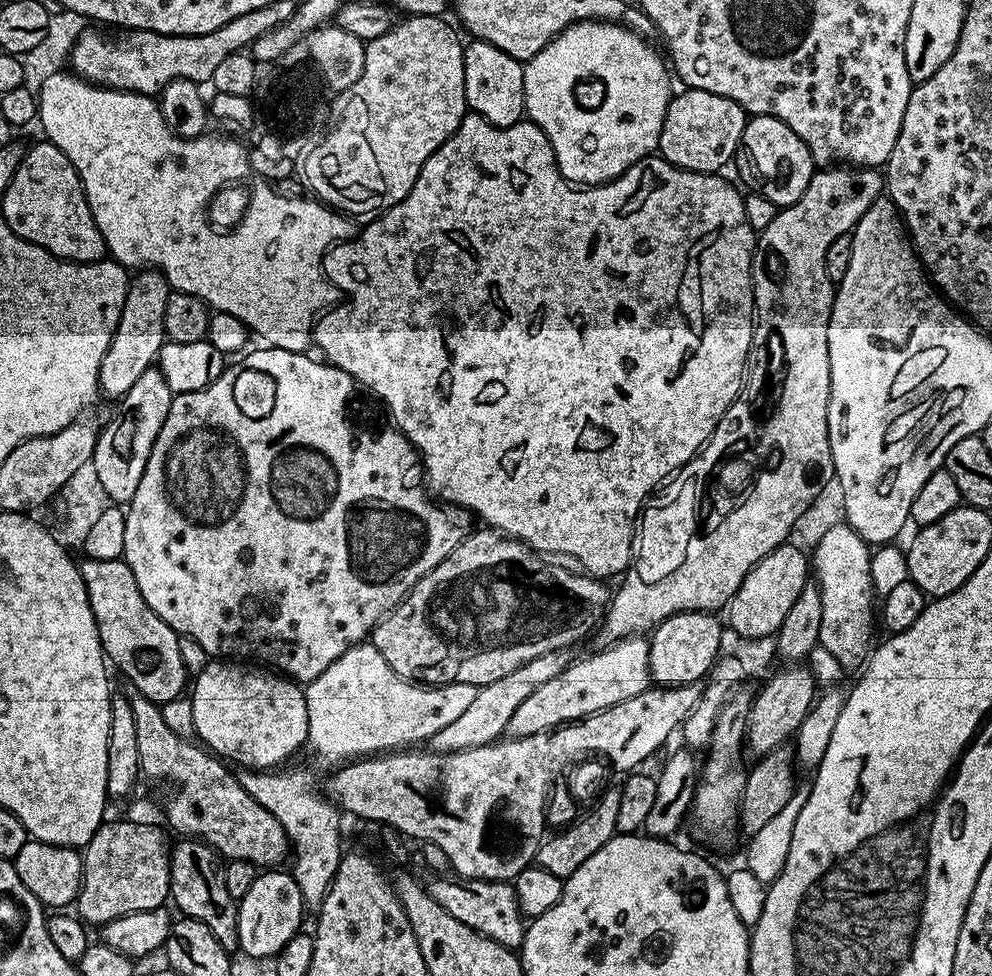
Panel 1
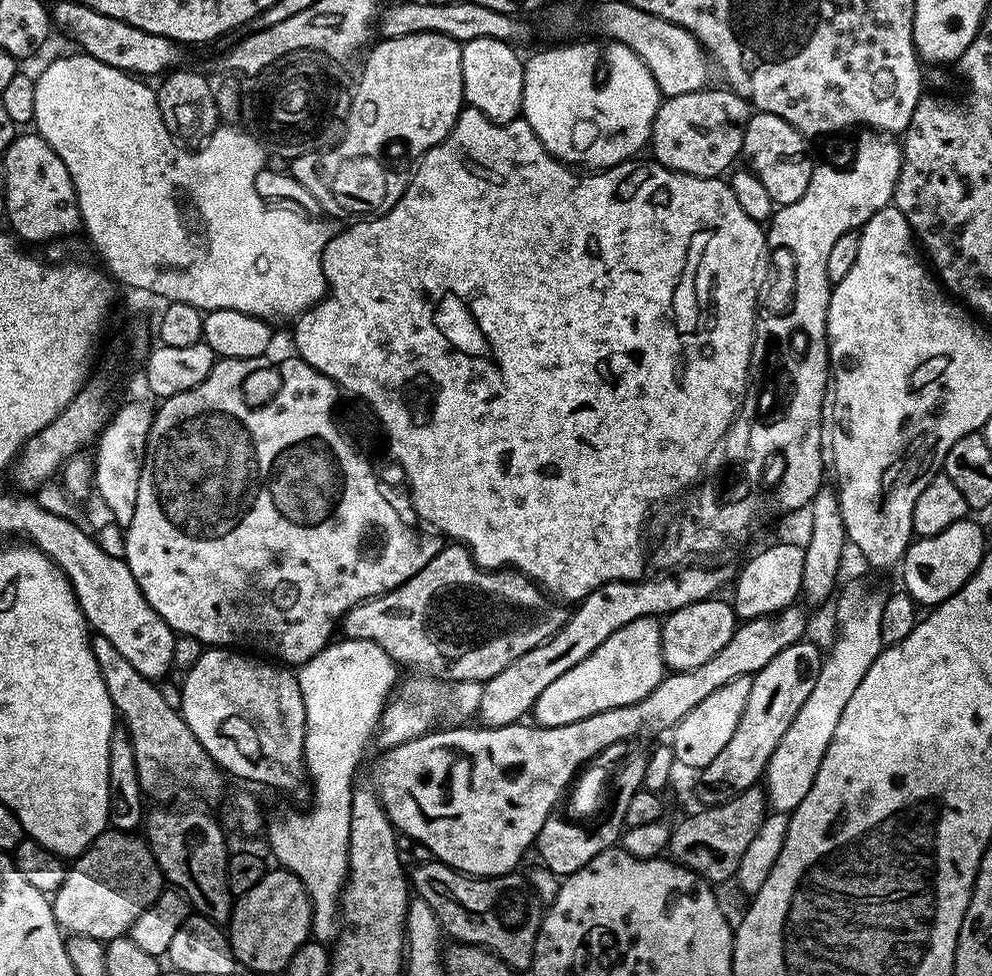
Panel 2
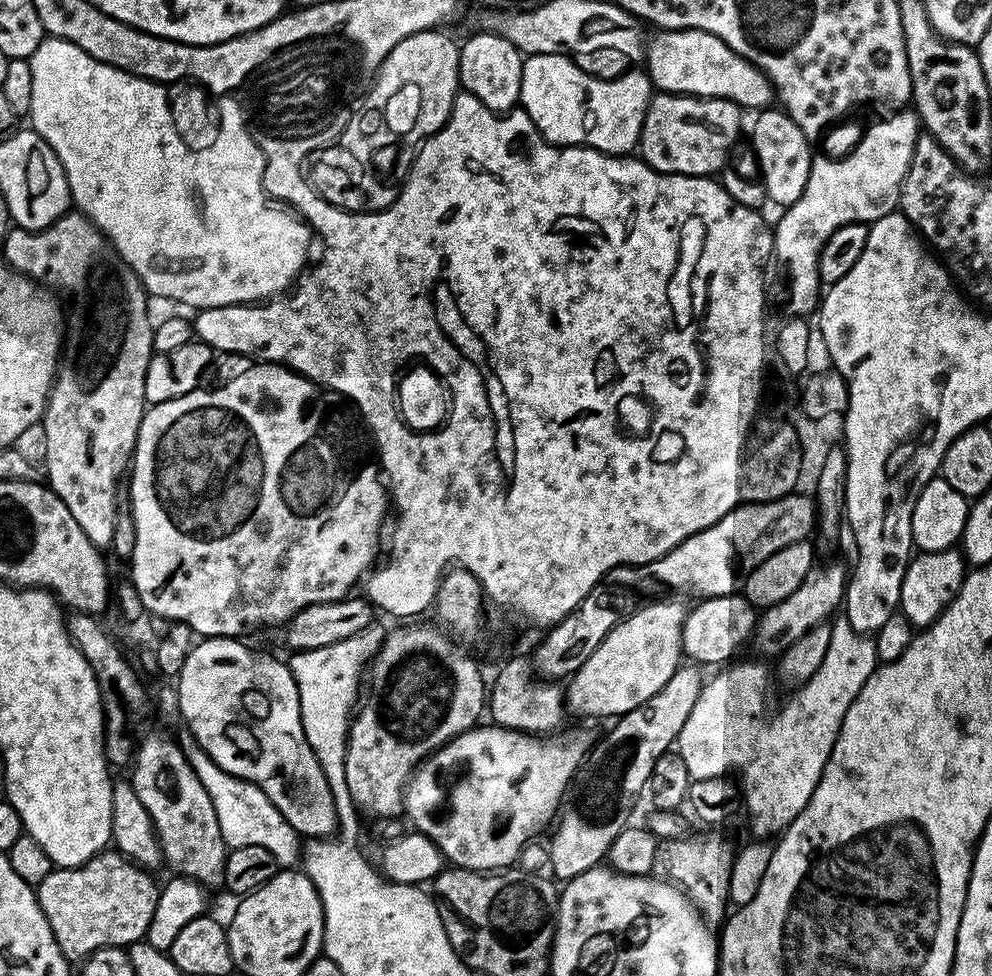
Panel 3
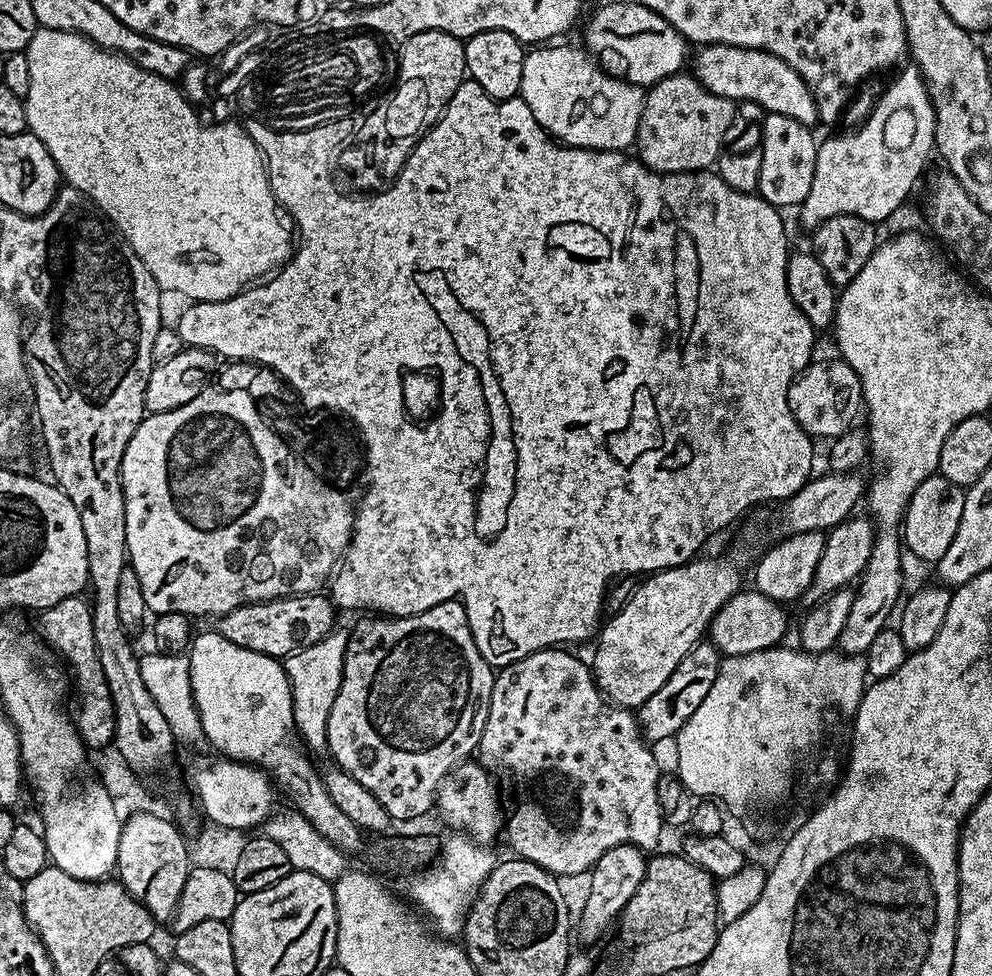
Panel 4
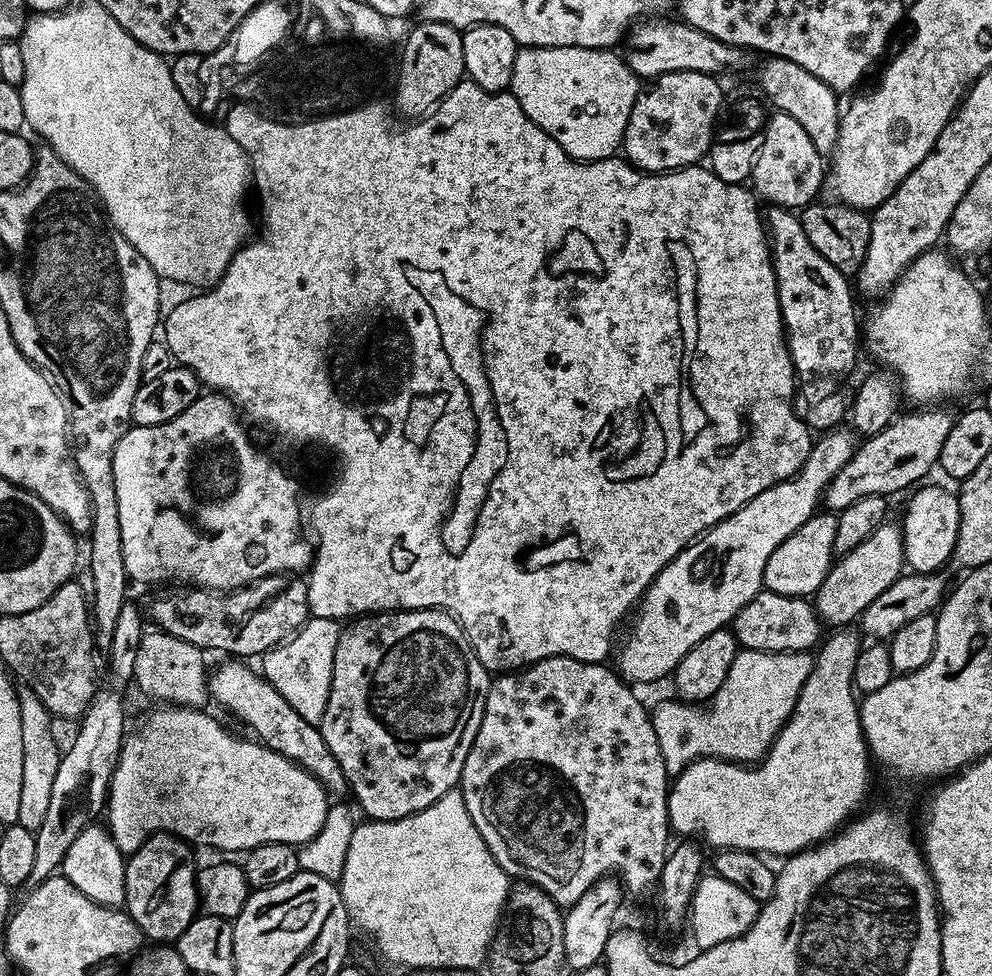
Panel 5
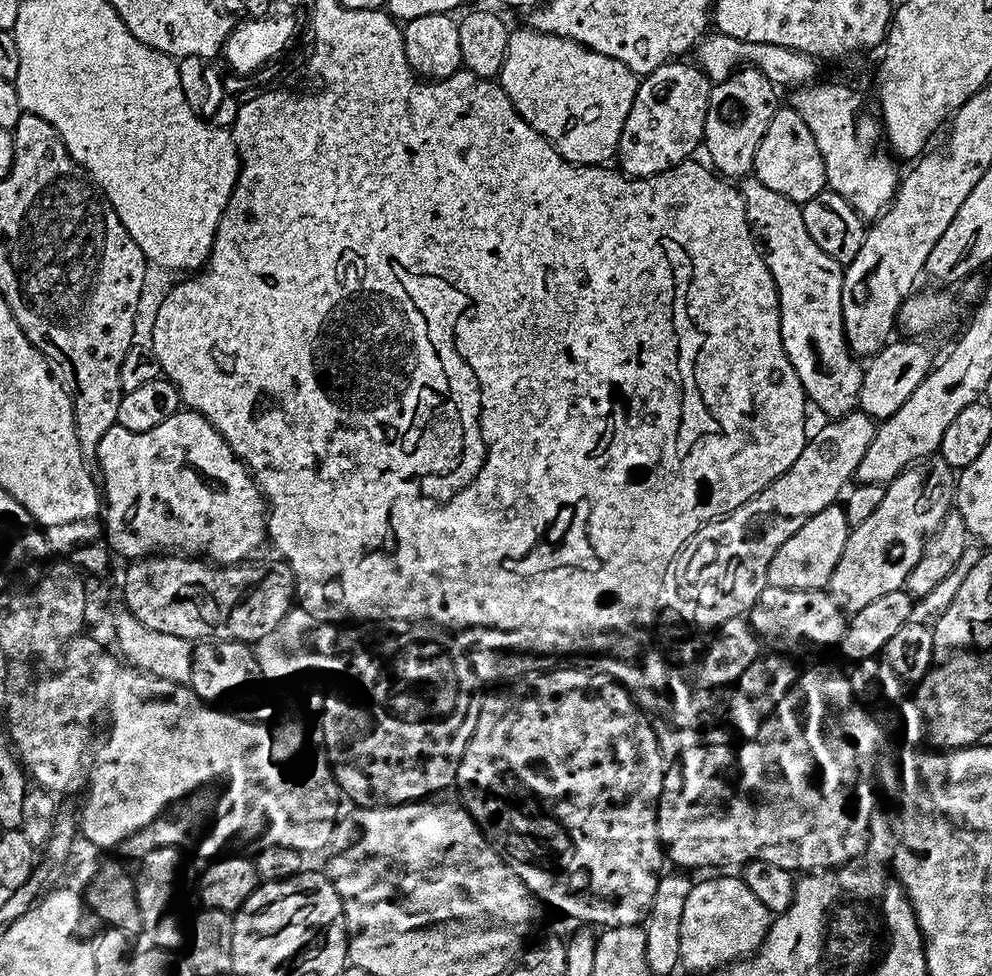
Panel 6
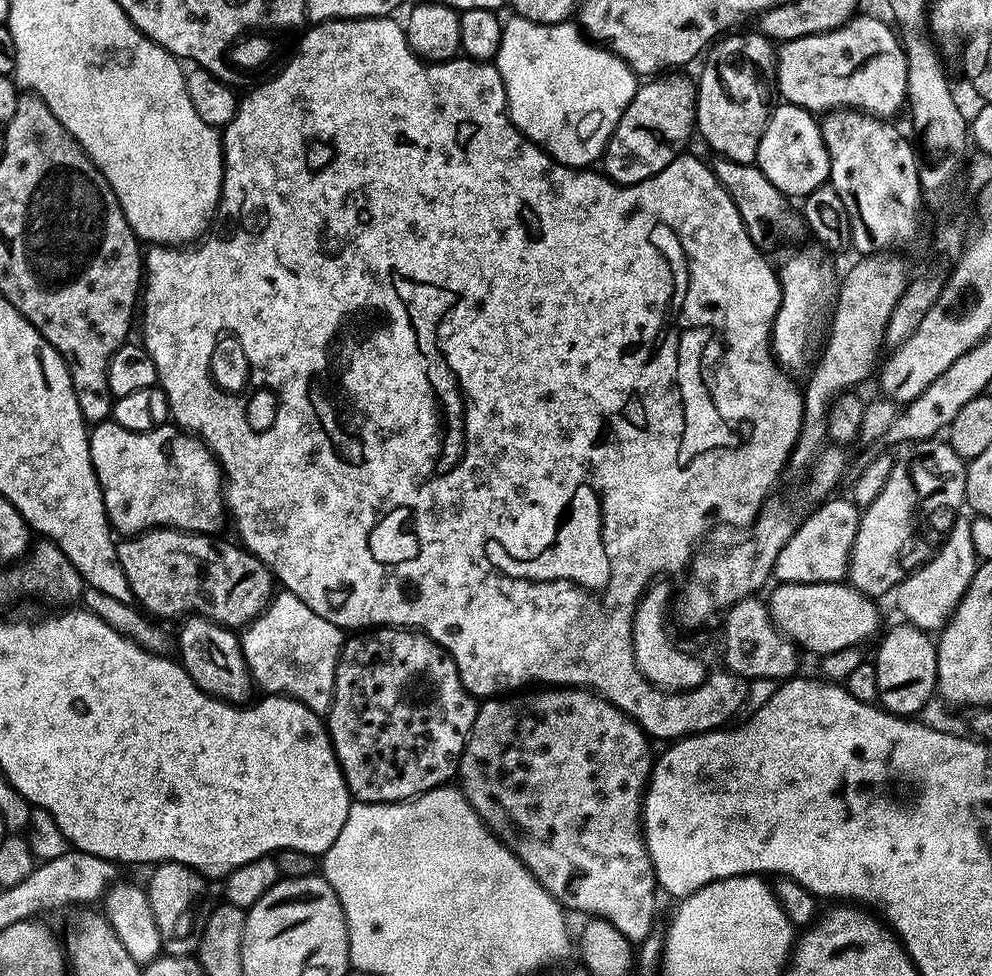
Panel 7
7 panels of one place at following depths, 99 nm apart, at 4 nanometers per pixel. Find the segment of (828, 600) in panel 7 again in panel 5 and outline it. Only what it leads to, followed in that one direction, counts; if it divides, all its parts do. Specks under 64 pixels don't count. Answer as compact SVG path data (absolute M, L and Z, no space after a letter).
M762 590L732 619L730 631L736 635L740 648L763 652L806 652L821 643L822 621L815 607L805 597L783 596Z

